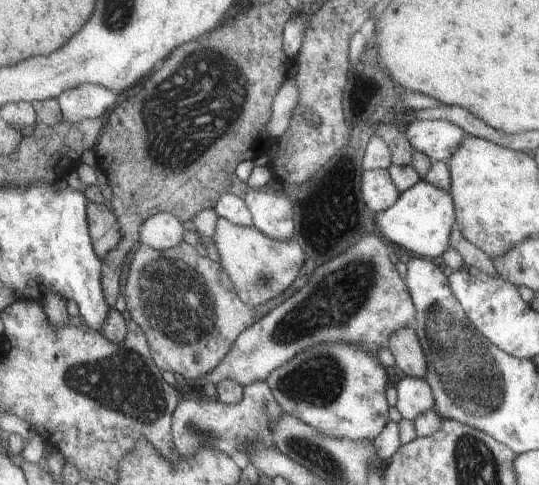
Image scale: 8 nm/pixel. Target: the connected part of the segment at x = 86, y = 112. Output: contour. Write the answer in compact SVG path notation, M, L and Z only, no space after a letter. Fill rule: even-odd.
M85 84L81 88L67 90L59 96L63 116L69 122L85 120L85 118L103 118L105 112L117 104L119 94L107 86Z

